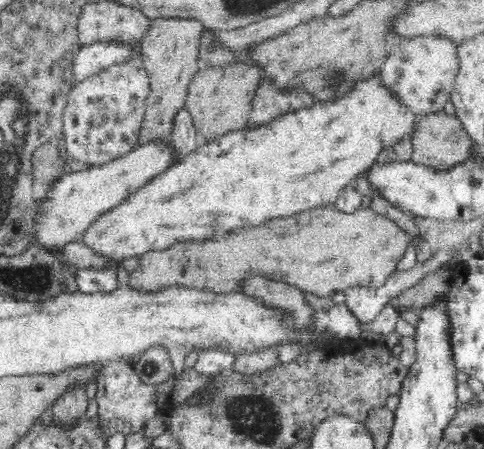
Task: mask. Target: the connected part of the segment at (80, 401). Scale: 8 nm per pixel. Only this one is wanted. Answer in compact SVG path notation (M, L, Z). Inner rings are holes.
M83 384L66 387L52 404L53 418L60 426L68 426L73 419L86 414L88 396Z

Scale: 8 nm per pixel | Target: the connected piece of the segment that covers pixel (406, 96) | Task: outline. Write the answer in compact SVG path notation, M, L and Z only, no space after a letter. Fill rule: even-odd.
M425 35L406 40L386 58L380 68L382 84L391 86L404 105L421 118L425 112L440 112L448 103L460 68L459 44L448 36Z

